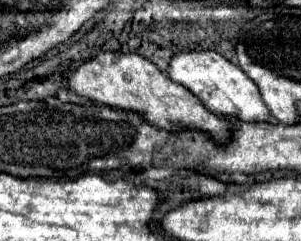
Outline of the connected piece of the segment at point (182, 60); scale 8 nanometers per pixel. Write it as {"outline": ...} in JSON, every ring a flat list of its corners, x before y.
{"outline":[[216,51,176,53,170,59,168,77,174,83,184,85,190,93,194,93,198,97,200,103,206,105,208,111,212,111,216,115,238,117,240,121,268,121,270,119,270,113,266,111,266,105,260,101,258,87,254,85,254,81,250,81,248,75,240,67,236,67,234,63,224,59]]}

